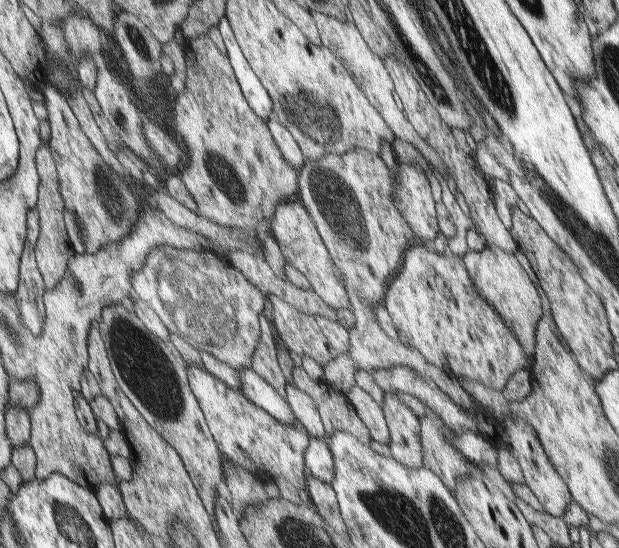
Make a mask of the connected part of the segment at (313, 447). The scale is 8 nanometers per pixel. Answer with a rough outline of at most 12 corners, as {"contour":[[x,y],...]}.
{"contour":[[310,437],[303,454],[306,475],[333,480],[333,458],[325,440]]}

